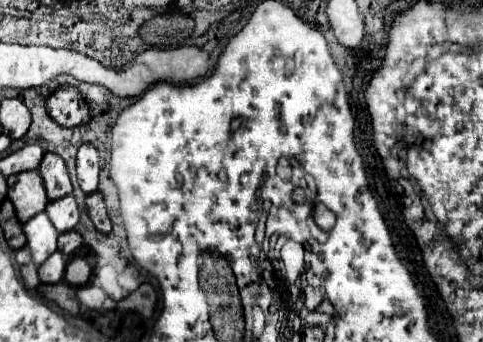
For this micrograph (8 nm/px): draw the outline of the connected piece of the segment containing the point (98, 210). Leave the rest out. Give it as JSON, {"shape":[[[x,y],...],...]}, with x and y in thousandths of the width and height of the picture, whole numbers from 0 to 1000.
{"shape":[[[201,558],[201,564],[188,564],[180,570],[176,582],[176,605],[180,605],[180,623],[197,658],[197,670],[213,687],[222,687],[230,675],[230,646],[222,635],[222,617],[217,617],[217,594],[213,594],[213,570]]]}

